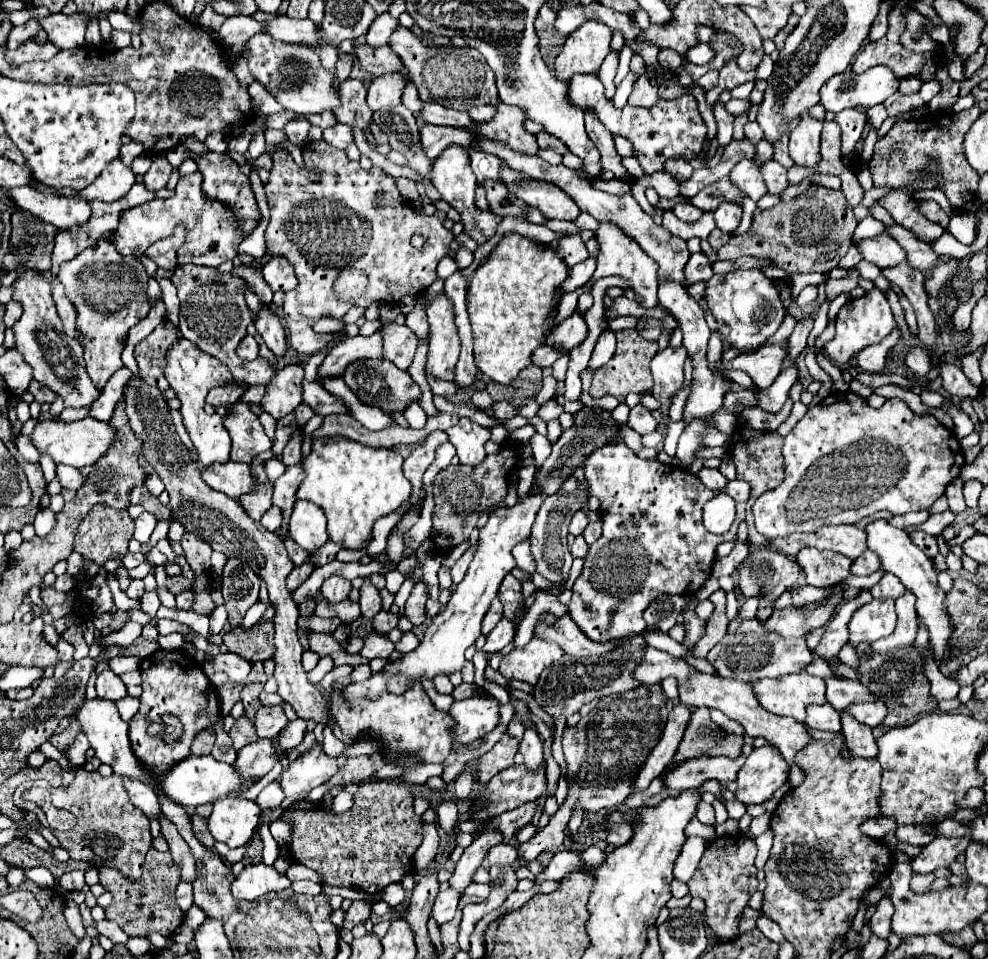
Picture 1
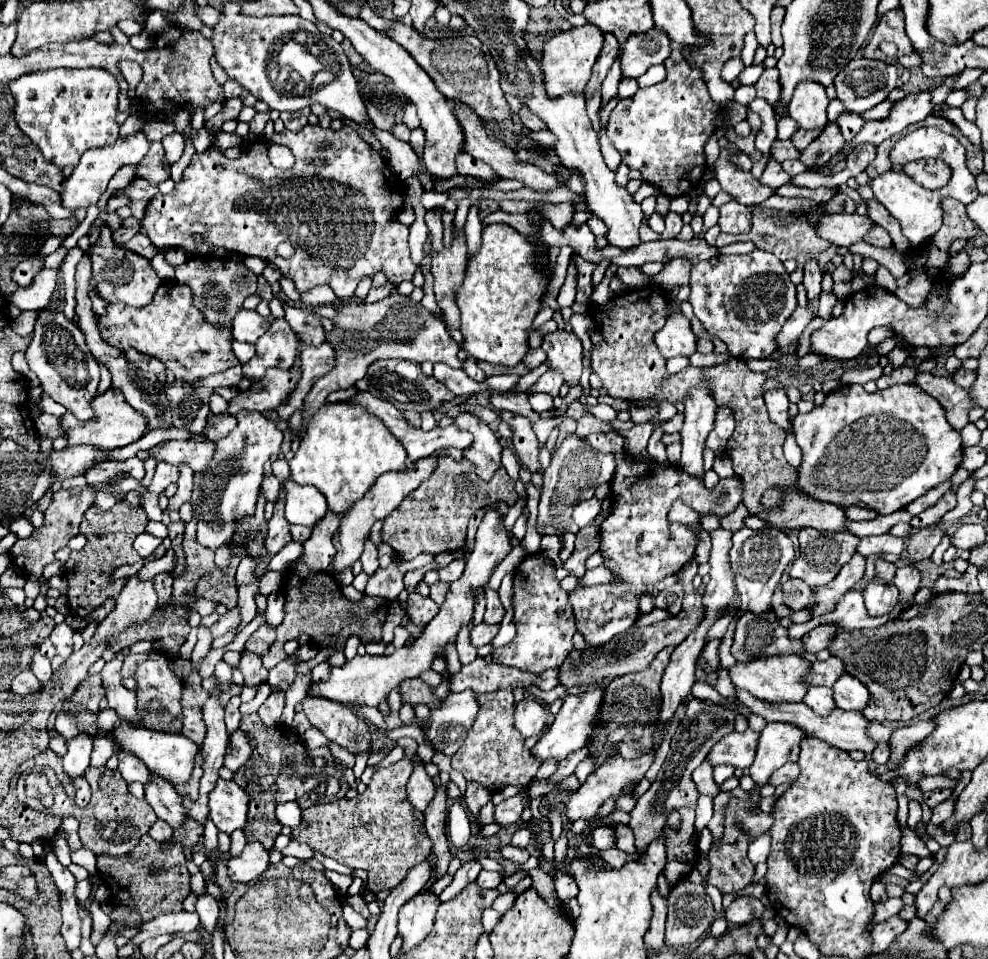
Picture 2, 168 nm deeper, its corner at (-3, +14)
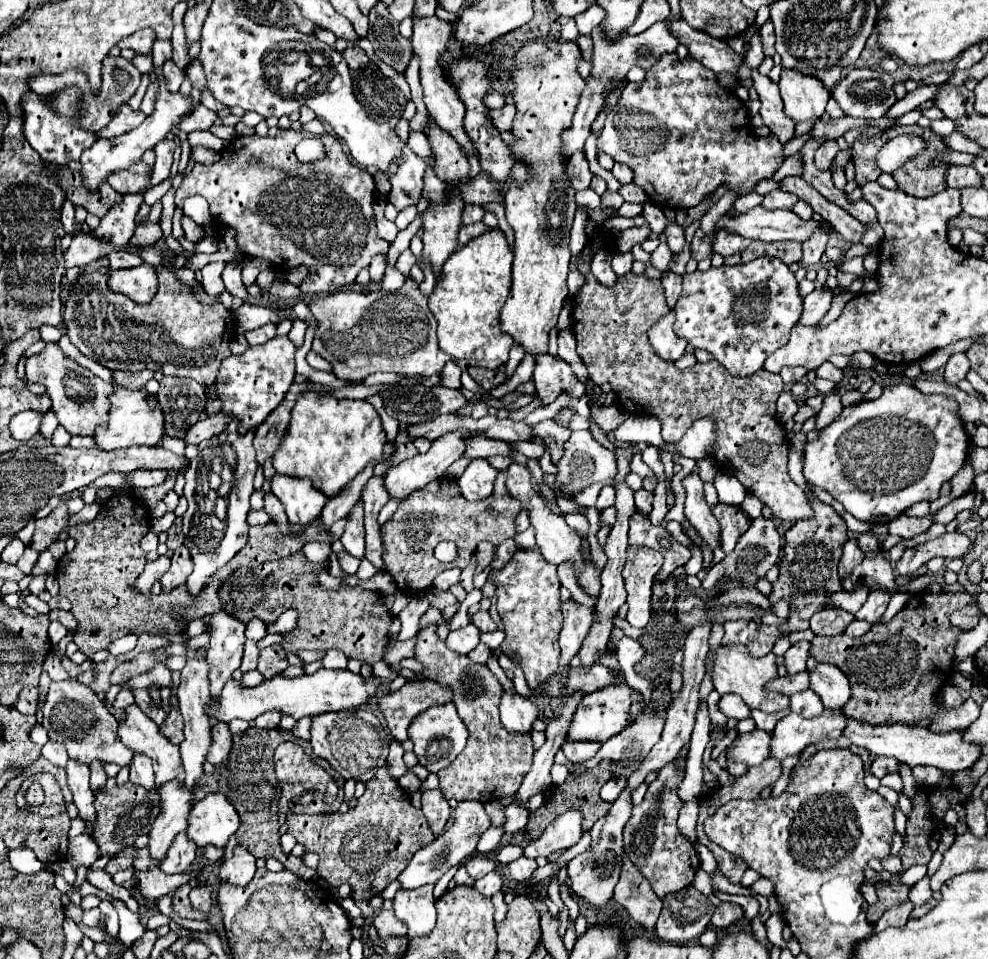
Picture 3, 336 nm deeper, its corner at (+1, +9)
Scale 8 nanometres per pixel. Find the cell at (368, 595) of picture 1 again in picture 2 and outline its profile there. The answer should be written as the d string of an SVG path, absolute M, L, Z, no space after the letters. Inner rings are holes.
M366 536L364 552L362 552L362 556L360 556L360 562L362 562L366 574L374 574L374 570L378 568L378 550L376 550L376 546L370 542L370 536Z

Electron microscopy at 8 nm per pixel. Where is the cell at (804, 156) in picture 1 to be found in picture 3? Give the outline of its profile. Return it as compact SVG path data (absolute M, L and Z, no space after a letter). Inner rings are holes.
M782 71L780 95L784 99L784 113L796 123L820 119L830 99L828 89L816 77L798 71Z

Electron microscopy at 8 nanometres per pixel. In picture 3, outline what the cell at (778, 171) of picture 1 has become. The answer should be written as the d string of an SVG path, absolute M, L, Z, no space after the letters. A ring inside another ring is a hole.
M796 153L796 155L792 155L792 157L788 157L782 165L780 165L780 169L774 173L774 181L780 181L780 179L784 179L784 177L788 177L788 175L800 175L802 173L802 167L800 167L800 155Z

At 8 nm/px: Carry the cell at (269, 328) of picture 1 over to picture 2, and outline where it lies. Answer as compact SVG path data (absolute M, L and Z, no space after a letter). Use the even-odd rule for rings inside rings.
M274 320L270 330L258 338L256 356L244 364L242 374L252 384L260 382L268 368L290 370L298 358L296 332L286 320Z

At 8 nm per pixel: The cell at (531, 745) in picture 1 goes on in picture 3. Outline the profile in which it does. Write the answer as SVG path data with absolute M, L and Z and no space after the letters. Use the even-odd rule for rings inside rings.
M504 691L500 703L500 721L508 731L530 733L536 719L538 719L538 707L528 697Z

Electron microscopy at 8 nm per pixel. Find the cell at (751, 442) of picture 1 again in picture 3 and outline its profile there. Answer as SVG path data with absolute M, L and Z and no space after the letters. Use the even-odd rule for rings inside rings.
M596 231L590 237L590 243L582 249L582 253L572 259L570 269L580 269L588 273L586 285L582 285L582 289L578 291L578 295L574 297L574 305L572 305L572 331L578 343L578 355L582 357L584 365L588 367L590 379L594 385L602 387L604 383L612 385L612 393L616 395L616 405L620 405L622 409L626 409L628 413L648 413L660 419L662 423L662 439L666 443L676 443L682 439L682 435L688 431L688 427L700 419L700 417L714 417L718 423L718 431L716 431L716 441L713 446L713 457L715 461L724 463L724 467L738 477L738 481L744 485L744 489L758 497L776 519L784 521L784 523L796 523L796 521L804 521L806 517L812 517L812 507L808 497L804 495L802 487L798 487L790 475L786 473L786 463L788 463L788 443L786 437L782 433L780 423L776 421L776 399L784 389L784 381L780 379L780 375L776 373L768 373L768 371L760 371L760 373L752 373L752 377L732 377L728 373L728 369L724 369L724 365L720 365L716 359L708 361L708 363L696 363L690 369L676 369L672 361L662 361L654 351L652 345L648 341L648 329L650 325L654 325L660 317L664 317L670 307L666 303L664 297L664 289L660 285L660 281L650 281L646 275L634 275L634 273L626 273L624 277L618 277L614 287L602 287L594 275L590 273L590 261L592 255L596 253L596 249L604 245L604 247L612 247L614 239L612 235L608 235L606 231Z

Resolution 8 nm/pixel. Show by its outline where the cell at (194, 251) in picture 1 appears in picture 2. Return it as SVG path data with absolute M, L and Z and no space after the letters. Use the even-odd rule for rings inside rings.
M308 124L298 132L284 128L282 132L276 132L270 142L284 144L292 150L296 162L290 170L278 170L270 164L268 144L260 138L244 144L242 154L236 160L228 160L220 150L208 148L202 154L194 154L182 182L178 182L170 194L158 194L148 204L146 216L142 220L142 232L158 248L180 246L188 254L196 250L208 254L212 246L218 246L244 256L258 256L270 264L276 264L286 278L294 280L298 292L324 284L330 286L338 298L352 298L358 282L364 276L374 276L380 270L394 284L412 280L416 266L406 248L408 226L400 224L396 218L404 204L402 184L398 178L394 178L388 162L376 150L372 150L350 126L330 130ZM324 142L328 142L330 148L320 148ZM314 160L324 160L326 164L316 168L312 164ZM194 234L202 234L206 244L194 242ZM282 242L288 242L294 248L290 258L278 258L276 248Z

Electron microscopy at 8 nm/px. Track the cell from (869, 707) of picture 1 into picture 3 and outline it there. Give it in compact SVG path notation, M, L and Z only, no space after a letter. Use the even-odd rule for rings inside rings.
M818 663L816 669L810 671L810 689L822 699L826 709L842 709L852 697L846 675L826 663Z

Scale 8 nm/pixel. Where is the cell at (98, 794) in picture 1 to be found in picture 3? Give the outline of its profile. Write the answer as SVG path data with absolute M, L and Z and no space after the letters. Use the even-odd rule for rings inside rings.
M110 777L106 785L94 793L94 805L96 805L96 821L92 825L86 825L86 833L94 833L92 839L100 847L100 855L114 857L124 847L134 845L134 841L140 835L146 835L152 829L152 823L160 811L160 799L158 791L146 791L140 785L116 785L116 779Z

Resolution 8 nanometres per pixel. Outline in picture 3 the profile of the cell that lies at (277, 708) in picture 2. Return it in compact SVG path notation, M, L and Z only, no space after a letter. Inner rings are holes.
M268 711L268 713L262 713L260 717L256 717L256 727L260 727L260 729L274 729L274 727L278 727L278 723L280 723L280 713L276 713L276 711Z

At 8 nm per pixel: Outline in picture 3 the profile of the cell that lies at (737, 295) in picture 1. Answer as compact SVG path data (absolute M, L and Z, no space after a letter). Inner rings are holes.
M760 257L732 267L722 265L710 267L708 271L696 269L694 273L684 273L682 295L674 307L674 313L676 335L684 337L696 349L706 349L708 353L712 353L714 359L720 361L734 377L748 377L760 371L764 367L766 357L788 341L790 329L800 319L802 299L798 293L798 281L794 279L794 273L780 259Z

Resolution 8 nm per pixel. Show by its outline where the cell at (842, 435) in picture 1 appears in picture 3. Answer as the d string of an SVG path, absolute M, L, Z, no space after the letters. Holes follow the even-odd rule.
M908 383L886 385L876 401L860 401L844 407L830 425L816 433L818 437L804 445L804 477L808 465L806 481L828 491L848 513L872 525L890 523L918 501L938 499L942 483L950 481L968 455L968 435L958 415L956 401L944 395L924 395Z

